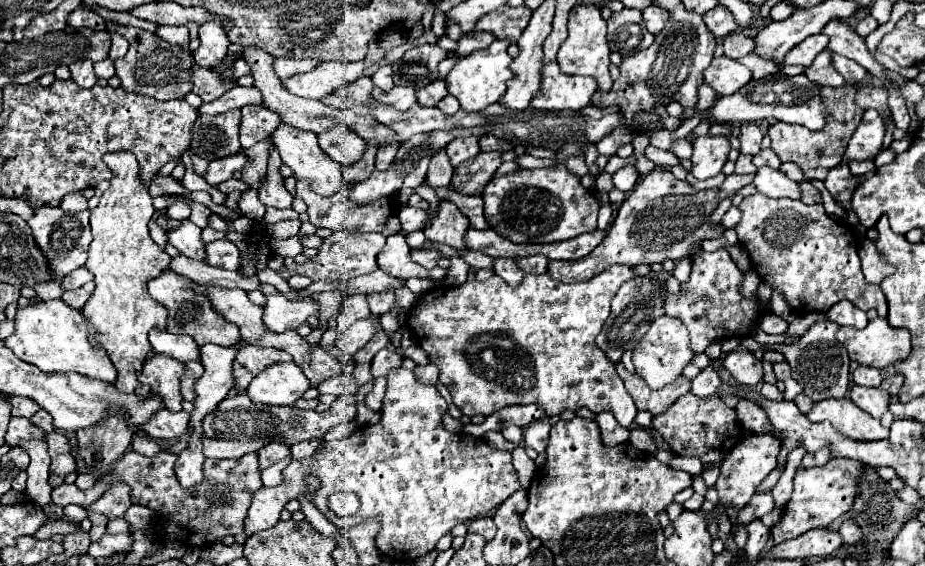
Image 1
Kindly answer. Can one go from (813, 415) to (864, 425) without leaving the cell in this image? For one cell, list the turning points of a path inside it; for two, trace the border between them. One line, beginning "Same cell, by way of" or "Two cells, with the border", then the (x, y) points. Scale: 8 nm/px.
Same cell, by way of (858, 422)

